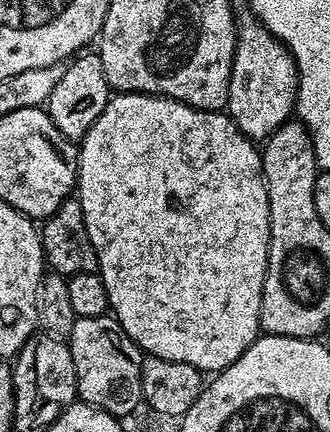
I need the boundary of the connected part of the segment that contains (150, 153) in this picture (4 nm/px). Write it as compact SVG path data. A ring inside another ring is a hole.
M118 93L111 96L109 103L104 107L104 111L100 115L100 119L96 119L96 123L92 123L92 127L88 131L88 135L83 137L78 149L78 183L76 186L76 196L80 207L84 211L84 223L88 231L88 239L92 239L92 247L98 256L98 272L104 279L104 287L108 291L108 299L110 300L110 309L113 316L124 327L124 331L132 338L143 354L151 357L159 357L160 359L172 359L176 363L188 363L192 367L201 369L203 374L214 375L219 371L228 368L232 363L236 363L236 359L240 359L240 355L244 355L244 351L248 351L248 347L260 336L260 303L262 302L262 292L264 291L264 279L266 278L266 264L268 263L268 247L270 246L270 204L268 203L268 195L266 194L266 180L262 178L262 155L259 146L250 138L244 136L240 131L240 127L236 127L236 123L222 111L211 111L209 109L194 109L191 105L185 105L182 101L174 101L170 97L156 97L149 93Z

